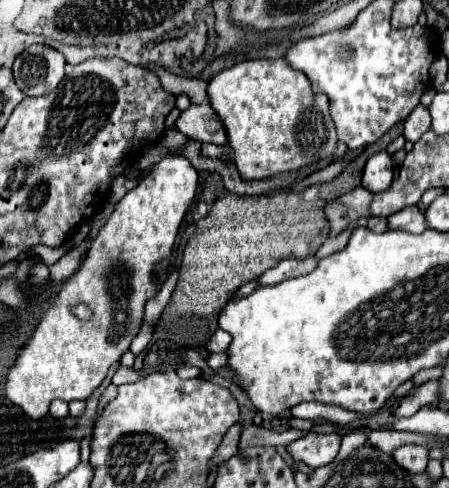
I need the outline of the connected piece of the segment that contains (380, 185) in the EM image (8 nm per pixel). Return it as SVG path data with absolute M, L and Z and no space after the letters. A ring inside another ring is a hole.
M382 150L376 152L374 156L368 158L366 168L364 168L364 176L362 176L362 186L370 192L384 192L390 188L394 178L394 164L392 164L392 156Z

